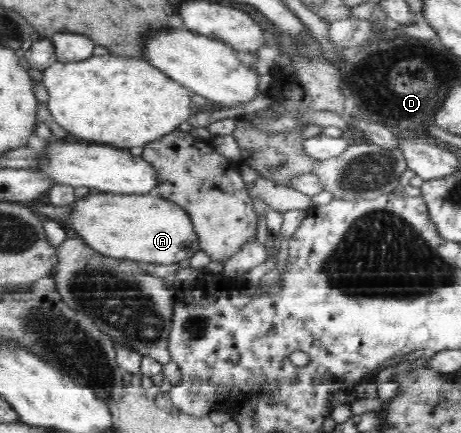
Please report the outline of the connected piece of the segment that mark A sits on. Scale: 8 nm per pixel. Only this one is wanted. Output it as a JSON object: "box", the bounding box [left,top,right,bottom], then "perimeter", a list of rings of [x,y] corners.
{"box":[63,192,201,265],"perimeter":[[[101,192],[97,195],[87,195],[83,199],[77,199],[70,204],[70,216],[68,225],[63,223],[69,236],[77,235],[101,254],[114,259],[129,259],[145,265],[166,264],[171,265],[192,258],[195,253],[201,251],[198,242],[198,234],[195,233],[190,214],[182,206],[161,198],[155,193],[145,195],[121,195],[119,193]]]}

